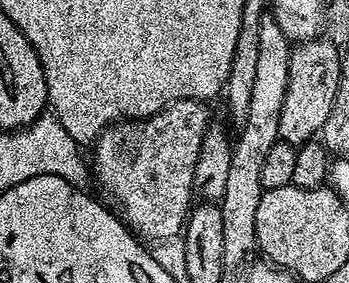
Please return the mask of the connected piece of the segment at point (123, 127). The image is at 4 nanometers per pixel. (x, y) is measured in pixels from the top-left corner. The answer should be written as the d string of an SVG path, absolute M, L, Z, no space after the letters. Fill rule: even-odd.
M174 100L154 116L110 124L101 131L92 145L92 175L101 183L102 190L118 204L116 207L122 221L146 241L172 240L182 235L185 221L191 211L189 196L194 195L193 175L195 162L199 158L199 146L203 146L203 134L211 123L211 117L205 108L208 107L199 100Z

